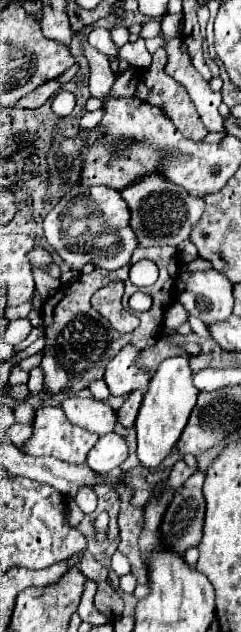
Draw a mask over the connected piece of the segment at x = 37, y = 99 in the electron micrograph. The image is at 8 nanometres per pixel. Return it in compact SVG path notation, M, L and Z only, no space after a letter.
M74 64L72 68L68 68L62 76L58 76L56 80L50 80L50 82L46 82L46 84L42 84L40 88L36 88L34 92L30 92L28 96L24 96L22 100L18 100L16 102L16 108L38 108L38 106L42 106L50 96L54 96L60 88L62 88L62 84L66 84L68 80L72 80L74 76L76 76L76 72L78 72L78 66Z

